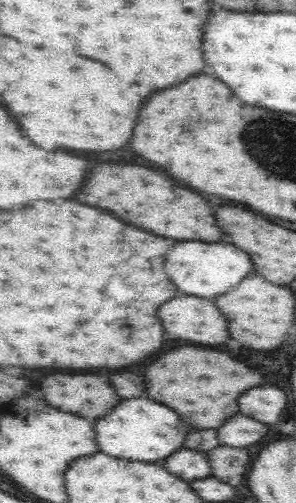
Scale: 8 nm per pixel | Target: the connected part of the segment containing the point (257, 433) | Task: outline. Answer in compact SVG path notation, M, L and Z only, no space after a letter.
M233 414L217 427L215 436L219 445L245 448L259 442L265 436L265 432L267 432L265 425L259 424L259 422L247 418L247 416Z

